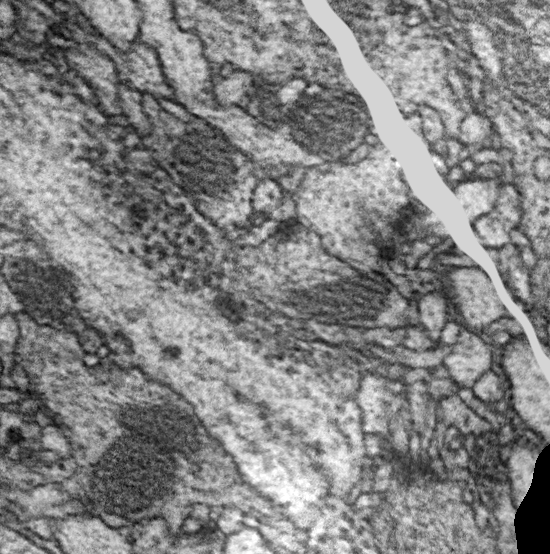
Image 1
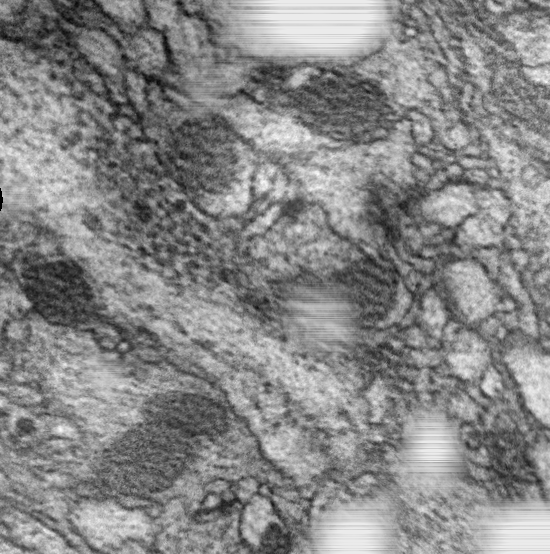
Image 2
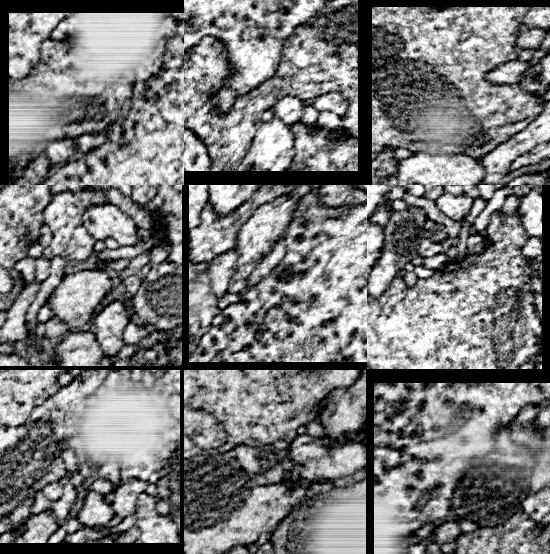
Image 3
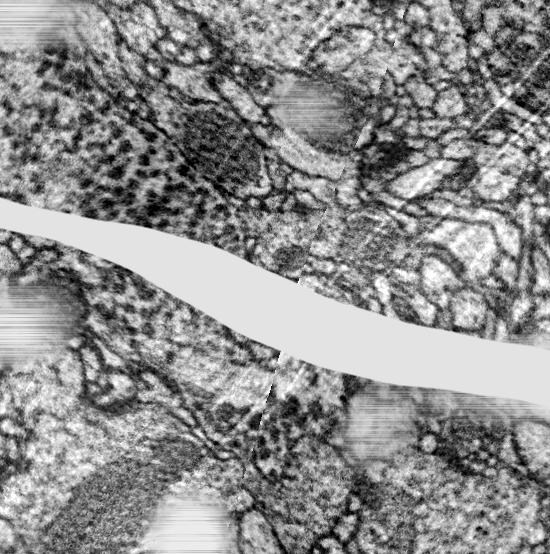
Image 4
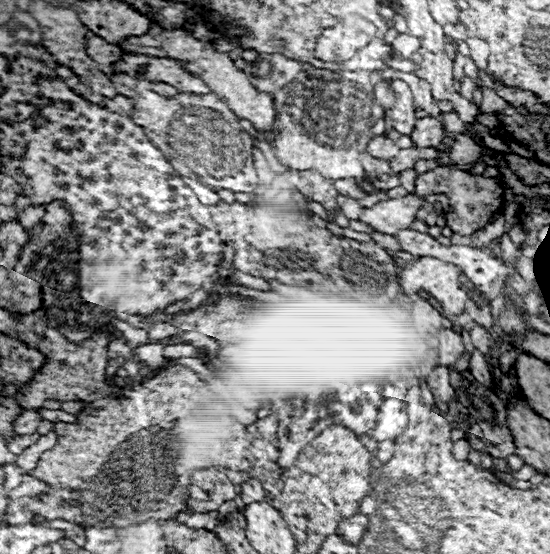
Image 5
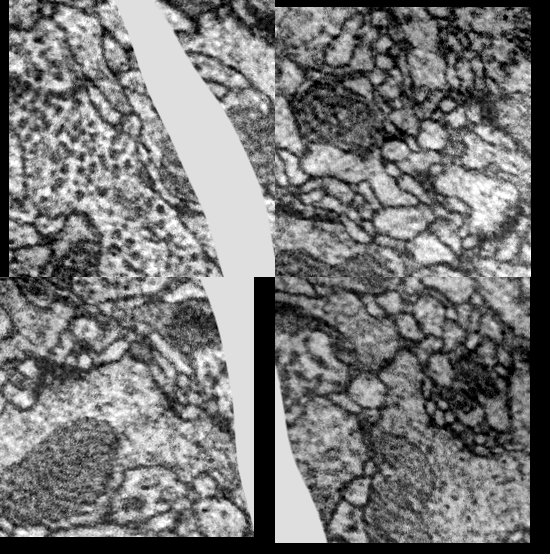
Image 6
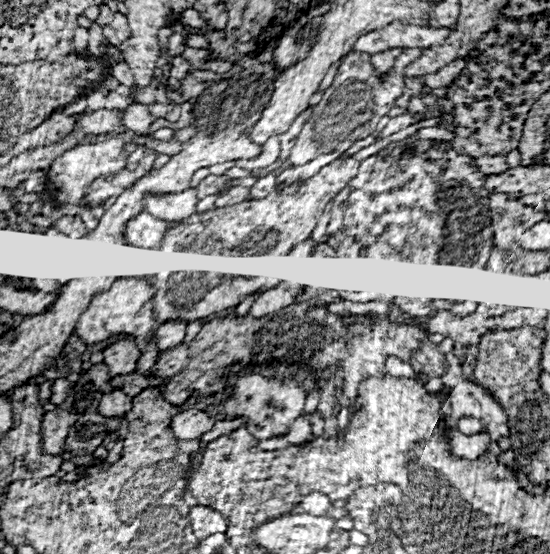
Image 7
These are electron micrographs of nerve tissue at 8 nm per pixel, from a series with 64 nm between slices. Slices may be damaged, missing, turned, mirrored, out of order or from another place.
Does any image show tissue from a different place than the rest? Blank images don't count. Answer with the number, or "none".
none

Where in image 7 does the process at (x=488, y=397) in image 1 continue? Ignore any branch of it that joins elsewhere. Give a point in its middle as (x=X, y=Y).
(x=61, y=388)

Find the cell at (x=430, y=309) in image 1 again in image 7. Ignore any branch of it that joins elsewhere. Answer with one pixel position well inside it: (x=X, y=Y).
(x=122, y=357)

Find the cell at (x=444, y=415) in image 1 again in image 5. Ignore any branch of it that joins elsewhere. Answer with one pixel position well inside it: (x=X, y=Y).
(x=439, y=382)

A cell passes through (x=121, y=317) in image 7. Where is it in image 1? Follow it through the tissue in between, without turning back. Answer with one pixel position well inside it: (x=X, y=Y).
(x=481, y=301)

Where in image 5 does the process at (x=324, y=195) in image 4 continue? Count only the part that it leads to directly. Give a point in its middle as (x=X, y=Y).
(x=314, y=185)

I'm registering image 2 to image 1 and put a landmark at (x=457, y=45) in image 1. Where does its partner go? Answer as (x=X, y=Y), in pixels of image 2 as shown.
(x=450, y=61)

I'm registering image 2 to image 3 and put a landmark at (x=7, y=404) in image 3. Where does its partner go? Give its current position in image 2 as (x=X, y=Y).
(x=539, y=48)

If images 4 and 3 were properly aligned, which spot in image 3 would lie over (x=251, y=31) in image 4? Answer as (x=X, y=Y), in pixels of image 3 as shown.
(x=280, y=402)

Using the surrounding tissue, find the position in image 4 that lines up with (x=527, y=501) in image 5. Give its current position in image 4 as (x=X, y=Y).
(x=488, y=486)

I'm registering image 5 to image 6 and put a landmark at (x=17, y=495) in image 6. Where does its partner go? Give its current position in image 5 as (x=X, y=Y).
(x=95, y=502)

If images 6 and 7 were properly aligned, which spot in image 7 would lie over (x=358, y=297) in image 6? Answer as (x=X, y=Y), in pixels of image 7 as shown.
(x=198, y=329)

